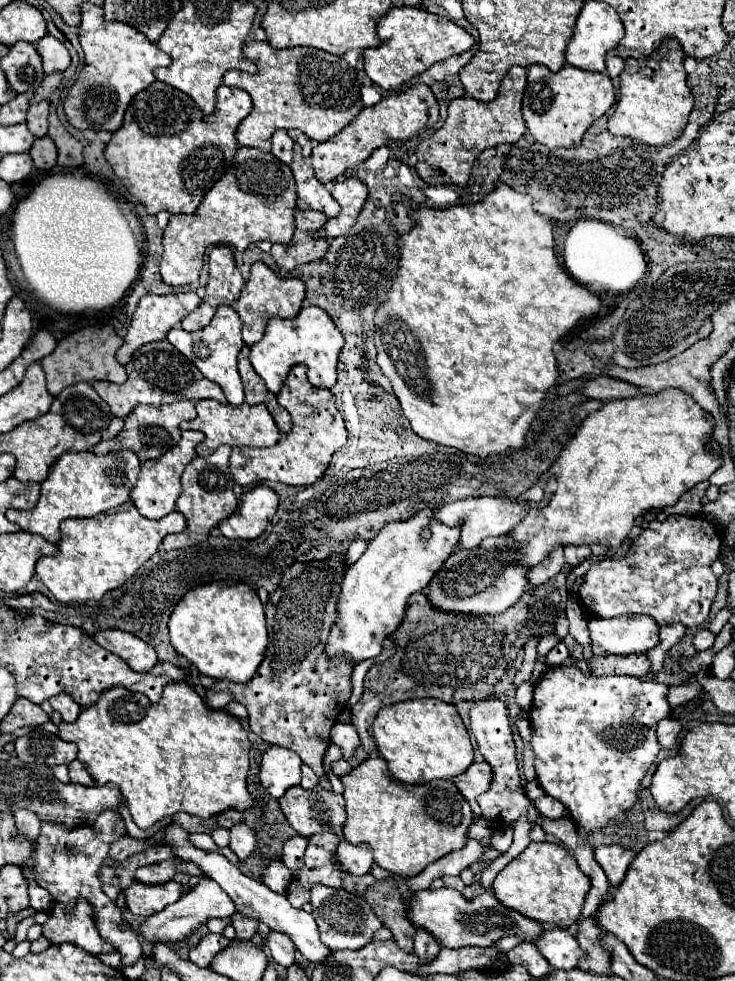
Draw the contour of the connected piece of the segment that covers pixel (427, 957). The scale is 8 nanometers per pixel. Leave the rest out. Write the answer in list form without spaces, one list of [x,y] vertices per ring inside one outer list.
[[[424,929],[416,931],[416,939],[414,939],[414,953],[418,955],[420,961],[432,961],[440,951],[440,945],[430,937],[430,933],[426,933]]]

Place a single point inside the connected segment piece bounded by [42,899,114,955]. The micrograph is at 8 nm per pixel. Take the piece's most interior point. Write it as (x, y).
(75, 924)

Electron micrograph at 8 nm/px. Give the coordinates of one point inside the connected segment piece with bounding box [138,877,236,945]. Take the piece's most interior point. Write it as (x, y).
(206, 901)

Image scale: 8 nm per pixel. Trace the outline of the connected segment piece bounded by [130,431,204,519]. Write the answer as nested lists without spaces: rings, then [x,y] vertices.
[[[182,431],[182,439],[176,447],[172,447],[170,451],[166,451],[162,457],[152,459],[152,461],[144,461],[142,469],[138,473],[138,481],[130,491],[130,499],[136,505],[136,509],[140,511],[142,517],[146,519],[162,519],[168,513],[174,511],[176,507],[176,499],[180,497],[180,477],[186,469],[186,465],[194,459],[196,451],[194,445],[202,443],[204,437],[198,431]]]

